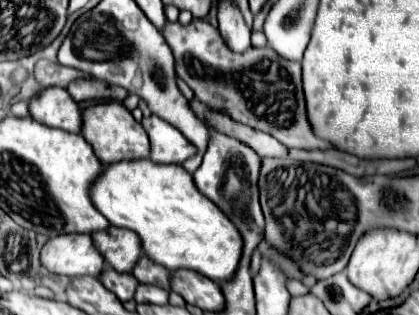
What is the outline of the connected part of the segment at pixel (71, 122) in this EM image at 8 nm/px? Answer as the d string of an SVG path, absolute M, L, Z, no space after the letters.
M60 87L44 89L36 97L32 97L30 115L42 125L56 127L68 133L80 133L84 123L80 105L70 97L66 89Z

